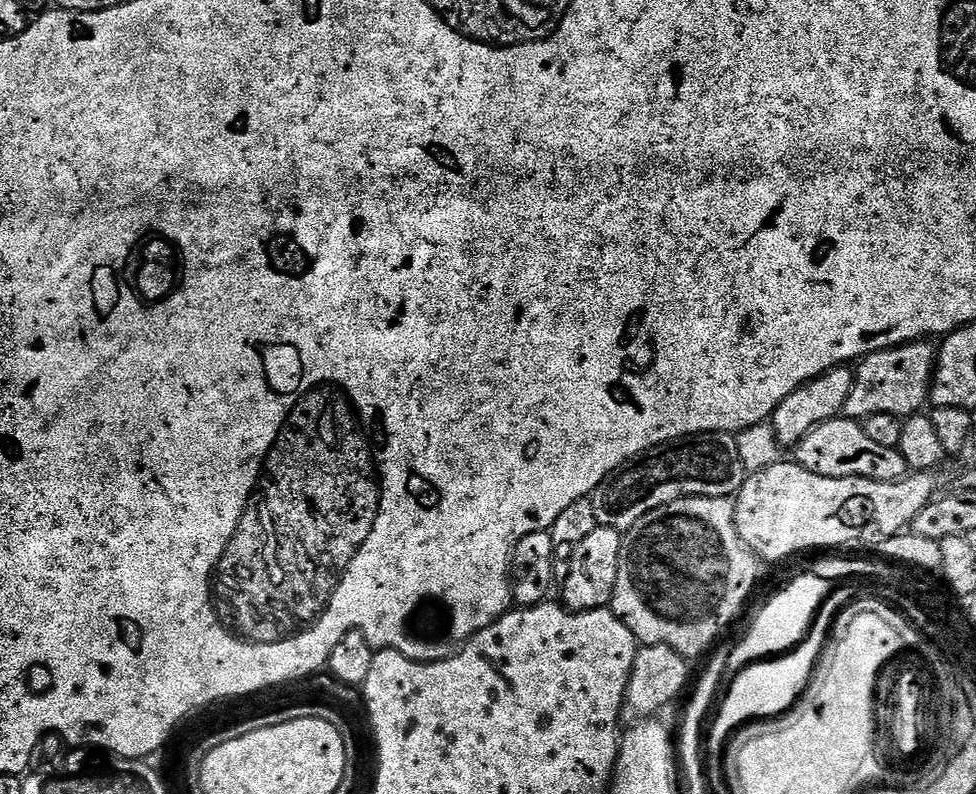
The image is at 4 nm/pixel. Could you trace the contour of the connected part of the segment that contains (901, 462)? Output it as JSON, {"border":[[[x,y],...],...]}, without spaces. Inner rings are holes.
{"border":[[[847,418],[827,420],[822,426],[812,428],[810,434],[806,434],[806,438],[802,438],[800,443],[795,445],[794,452],[796,452],[795,463],[800,464],[814,474],[822,474],[826,478],[854,478],[857,476],[858,478],[877,480],[878,482],[894,482],[904,479],[910,472],[906,466],[906,458],[902,458],[899,448],[875,443],[866,435],[863,423]]]}

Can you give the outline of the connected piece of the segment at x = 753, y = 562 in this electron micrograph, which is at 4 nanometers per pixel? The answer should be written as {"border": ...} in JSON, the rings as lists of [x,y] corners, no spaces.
{"border":[[[695,496],[686,498],[678,502],[670,502],[670,506],[658,506],[658,510],[650,510],[646,518],[638,518],[630,530],[623,533],[622,550],[618,558],[618,582],[614,582],[614,594],[612,595],[612,613],[618,617],[626,627],[631,628],[637,641],[641,645],[665,644],[670,646],[678,655],[685,658],[700,656],[720,635],[724,632],[724,627],[739,614],[744,608],[744,603],[748,600],[748,595],[752,592],[752,587],[756,584],[756,579],[760,576],[761,561],[742,542],[738,534],[736,525],[736,505],[726,496]]]}

